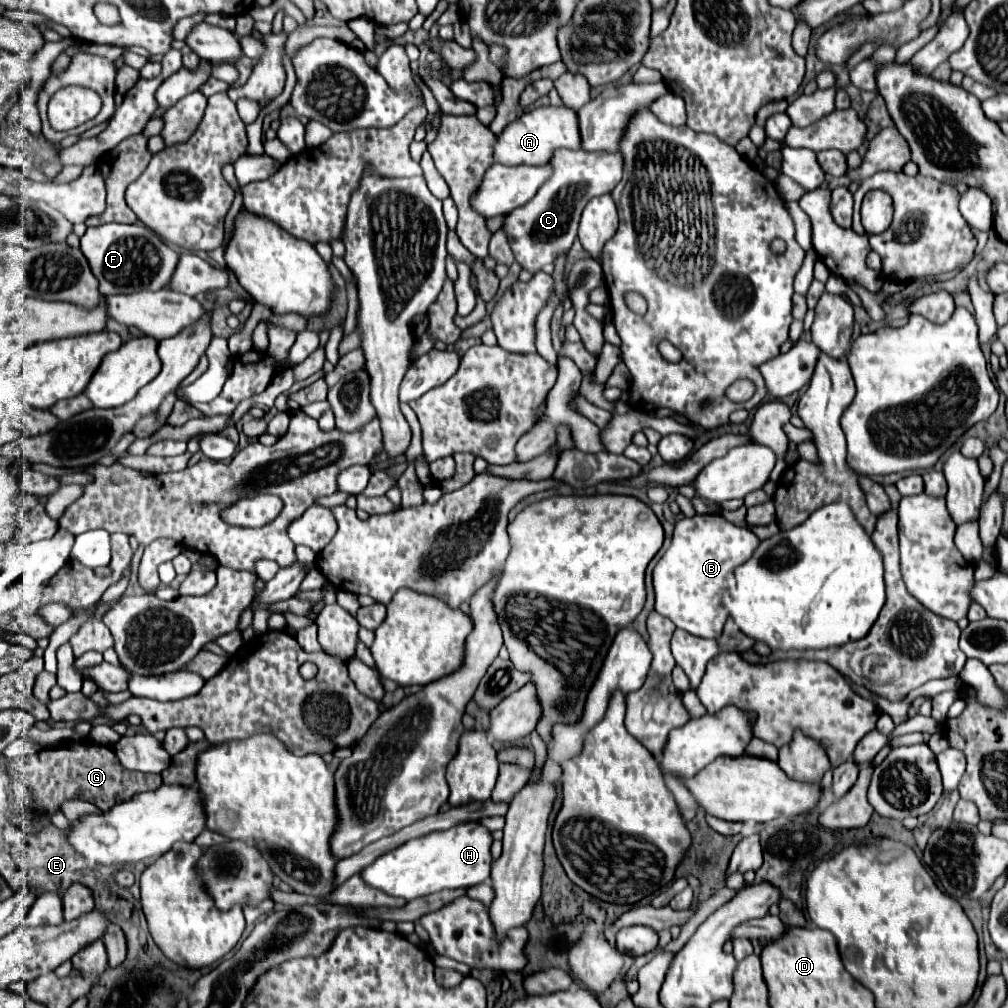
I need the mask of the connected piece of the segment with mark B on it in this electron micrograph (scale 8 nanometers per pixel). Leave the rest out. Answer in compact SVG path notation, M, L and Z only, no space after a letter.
M696 515L676 523L670 549L654 567L656 611L696 637L718 639L726 623L722 599L734 589L734 569L748 561L760 539L746 527L728 523L722 515Z

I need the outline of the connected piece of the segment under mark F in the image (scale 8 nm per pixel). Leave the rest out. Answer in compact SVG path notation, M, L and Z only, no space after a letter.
M106 223L100 227L90 227L80 239L80 249L90 263L94 277L98 279L100 295L164 289L164 285L172 279L178 261L178 253L172 251L144 223L134 223L134 225Z

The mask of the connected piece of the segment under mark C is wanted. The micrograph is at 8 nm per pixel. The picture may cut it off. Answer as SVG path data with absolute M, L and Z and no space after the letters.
M558 149L552 157L554 173L536 193L536 197L512 211L506 221L504 229L510 239L510 247L514 251L516 261L522 269L530 273L538 273L542 265L554 263L556 255L568 251L576 239L578 221L586 203L594 197L610 193L622 179L624 159L616 153L588 153L588 151L572 151L572 149Z

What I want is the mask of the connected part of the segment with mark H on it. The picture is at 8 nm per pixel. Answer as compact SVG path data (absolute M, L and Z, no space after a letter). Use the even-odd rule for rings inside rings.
M468 821L464 825L454 825L444 833L430 833L428 837L412 839L376 859L362 871L362 879L382 889L388 895L404 897L412 901L416 897L432 895L442 889L472 887L490 877L492 863L492 833L478 821Z

